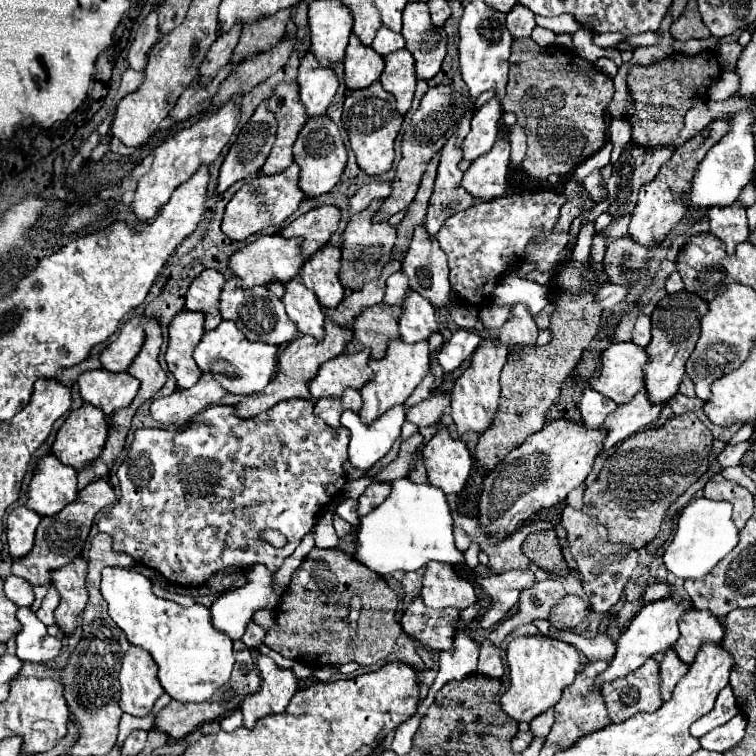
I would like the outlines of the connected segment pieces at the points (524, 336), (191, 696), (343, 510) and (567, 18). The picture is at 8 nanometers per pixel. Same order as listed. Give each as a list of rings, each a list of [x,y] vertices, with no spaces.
[[[515,303],[511,307],[511,317],[499,329],[499,341],[505,343],[509,351],[513,351],[515,347],[535,345],[537,333],[539,329],[535,325],[531,309],[525,303]]]
[[[105,567],[101,577],[101,593],[105,601],[109,603],[109,615],[113,621],[123,629],[131,645],[139,645],[141,649],[149,651],[159,667],[159,681],[175,701],[181,703],[201,703],[207,701],[221,685],[225,685],[233,671],[233,641],[215,631],[211,625],[211,615],[205,605],[195,603],[193,607],[183,607],[171,599],[157,597],[153,593],[153,583],[145,575],[133,571],[133,569],[121,569],[121,567]]]
[[[345,501],[337,507],[339,517],[343,517],[345,521],[349,521],[351,525],[359,523],[359,515],[357,515],[357,501]]]
[[[537,15],[537,25],[545,27],[545,29],[551,29],[555,33],[575,33],[581,27],[571,15],[561,15],[561,17]]]

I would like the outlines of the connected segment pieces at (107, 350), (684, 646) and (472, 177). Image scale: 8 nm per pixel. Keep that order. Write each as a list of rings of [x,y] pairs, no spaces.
[[[129,317],[117,339],[101,349],[99,361],[103,365],[105,371],[111,373],[121,373],[127,371],[127,367],[131,365],[131,361],[137,357],[141,345],[145,343],[145,331],[143,331],[143,319],[141,317]]]
[[[693,609],[681,617],[679,631],[681,637],[677,639],[673,649],[677,651],[679,659],[687,665],[693,663],[701,645],[721,643],[725,637],[725,625],[721,623],[721,619],[711,615],[709,611],[699,611],[699,609]]]
[[[501,137],[493,149],[481,155],[465,171],[463,187],[477,199],[495,199],[501,197],[507,189],[507,169],[509,169],[511,147],[507,137]]]

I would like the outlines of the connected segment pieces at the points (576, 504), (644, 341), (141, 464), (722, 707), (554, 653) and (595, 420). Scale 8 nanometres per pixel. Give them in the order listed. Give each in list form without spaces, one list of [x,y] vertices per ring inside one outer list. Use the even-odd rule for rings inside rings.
[[[582,486],[573,489],[573,491],[571,491],[566,498],[566,504],[572,506],[577,510],[581,510],[584,505],[583,493],[584,493],[584,487]]]
[[[641,313],[635,323],[635,329],[633,329],[633,341],[641,347],[647,347],[649,339],[651,339],[651,317]]]
[[[287,399],[287,401],[277,403],[269,411],[263,411],[263,413],[259,413],[255,417],[249,417],[249,419],[235,417],[231,405],[211,405],[211,407],[203,409],[197,415],[197,421],[193,421],[193,423],[181,427],[181,429],[175,429],[175,431],[167,431],[167,429],[139,429],[139,431],[135,431],[135,439],[133,439],[133,443],[131,443],[123,463],[117,469],[119,487],[121,487],[121,499],[119,499],[117,505],[113,505],[113,507],[105,509],[105,513],[101,513],[101,517],[99,517],[99,531],[111,535],[115,551],[129,553],[135,561],[141,561],[147,567],[153,567],[155,571],[159,571],[167,581],[179,583],[179,585],[185,585],[185,587],[203,585],[213,573],[225,569],[229,565],[245,569],[251,563],[265,563],[271,571],[277,571],[283,565],[283,559],[297,549],[297,545],[301,543],[305,533],[313,527],[317,515],[331,501],[335,501],[335,497],[339,493],[343,493],[347,477],[345,477],[341,465],[347,459],[347,445],[349,445],[349,431],[345,427],[339,427],[339,429],[329,427],[315,413],[315,401],[309,401],[309,399]],[[265,529],[275,529],[275,531],[283,533],[287,537],[287,545],[283,549],[277,549],[271,543],[267,543],[261,537],[261,533]]]
[[[727,685],[727,687],[719,693],[713,711],[707,713],[707,715],[703,715],[699,721],[695,721],[695,723],[691,725],[691,735],[697,737],[697,739],[701,739],[705,733],[709,733],[711,729],[727,723],[727,721],[733,719],[737,713],[739,713],[739,707],[737,707],[737,699],[735,699],[735,695],[733,695],[733,687]]]
[[[545,635],[515,637],[507,647],[507,663],[511,675],[511,687],[501,695],[501,709],[515,721],[531,721],[541,711],[553,707],[567,685],[575,681],[581,665],[579,651],[565,641]]]
[[[587,387],[583,391],[583,397],[579,399],[579,409],[581,409],[581,417],[583,423],[587,427],[601,427],[601,423],[605,421],[605,417],[615,411],[617,403],[613,403],[609,397],[601,395],[599,391],[591,391],[591,387]]]

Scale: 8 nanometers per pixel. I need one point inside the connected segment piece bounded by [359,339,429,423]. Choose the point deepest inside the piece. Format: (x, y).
(394, 378)

